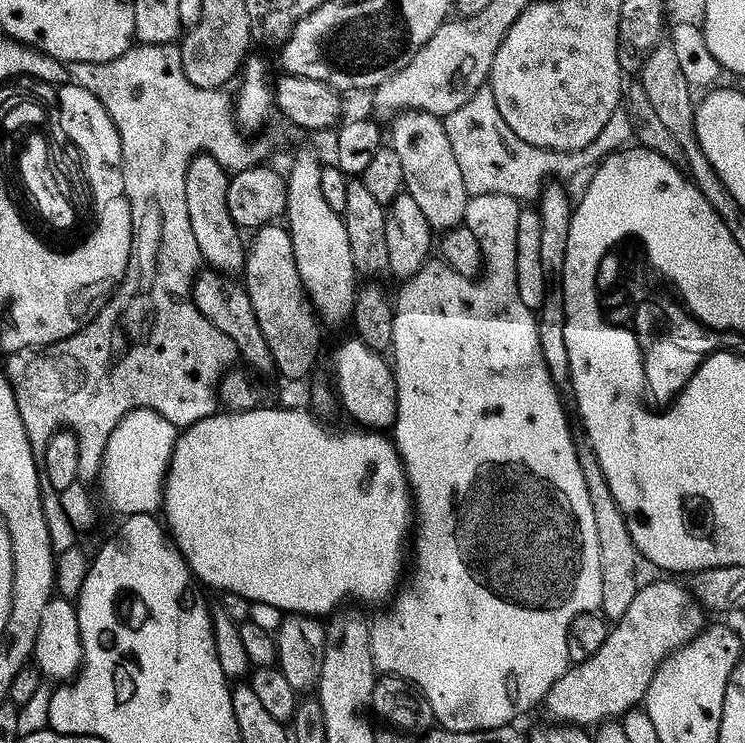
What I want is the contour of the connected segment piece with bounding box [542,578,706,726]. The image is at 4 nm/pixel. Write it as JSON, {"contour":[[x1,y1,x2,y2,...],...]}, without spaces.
{"contour":[[664,579,668,580,656,580,653,584,645,583,640,586,626,612,622,614,620,620,611,625,602,646,598,646,598,650,590,658,569,666,562,674,562,678,558,678,554,686,550,686,550,690,544,695,542,708,556,719,553,721,573,726,589,726,588,724,599,726,623,717,625,712,629,712,643,701,658,666,662,666,668,655,678,651,682,645,689,644,706,627,705,609,701,608,691,591,676,581,679,579]]}

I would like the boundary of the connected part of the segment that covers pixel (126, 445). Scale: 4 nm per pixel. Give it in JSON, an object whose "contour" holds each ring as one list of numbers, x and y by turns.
{"contour":[[133,408,114,426,104,447,104,458,100,462,98,479,104,500,124,516,139,512,153,514,161,511,164,503,164,478,168,474,168,463,176,449,178,429,155,408]]}

